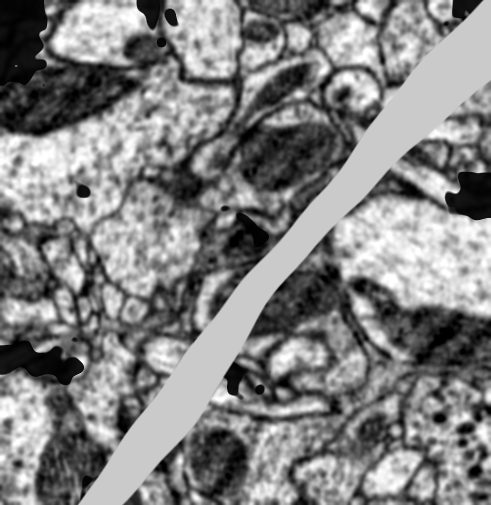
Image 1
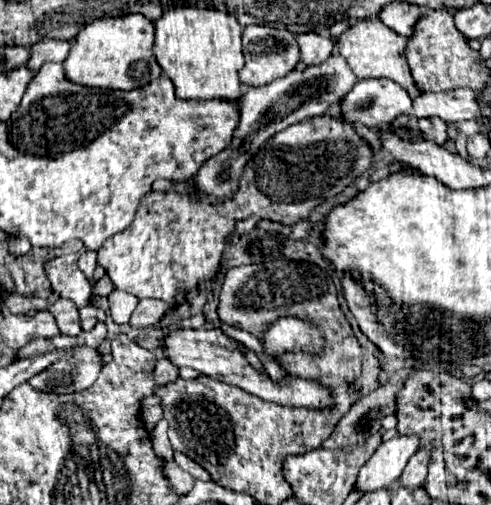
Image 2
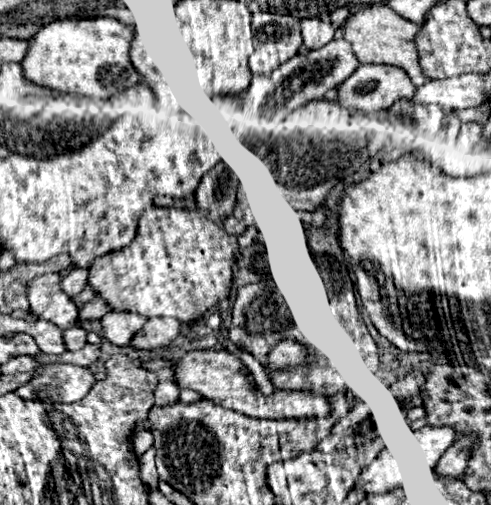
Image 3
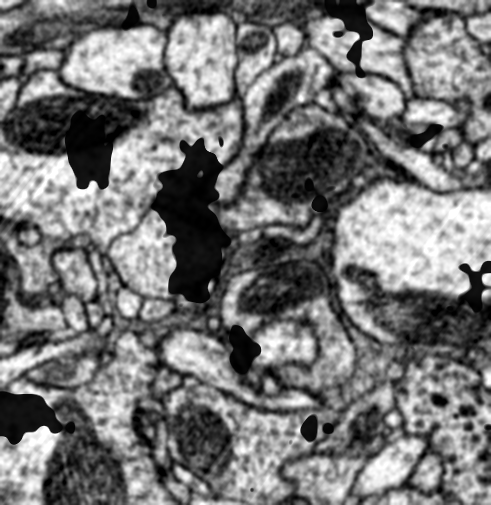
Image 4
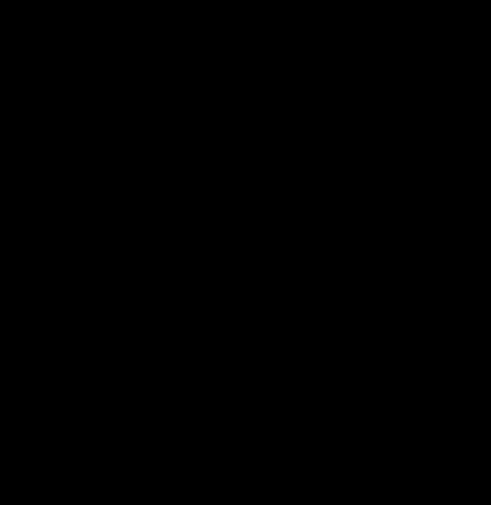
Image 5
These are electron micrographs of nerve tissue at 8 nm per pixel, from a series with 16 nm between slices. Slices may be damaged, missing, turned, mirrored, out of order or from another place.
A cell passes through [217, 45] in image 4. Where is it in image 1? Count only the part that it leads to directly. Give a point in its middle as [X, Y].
[206, 27]

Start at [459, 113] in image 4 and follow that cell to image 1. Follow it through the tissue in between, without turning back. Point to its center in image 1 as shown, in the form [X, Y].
[455, 133]

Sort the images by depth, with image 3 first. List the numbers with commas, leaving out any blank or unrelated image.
3, 2, 1, 4

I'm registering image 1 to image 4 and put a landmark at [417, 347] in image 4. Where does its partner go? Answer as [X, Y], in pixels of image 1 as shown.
[427, 365]

